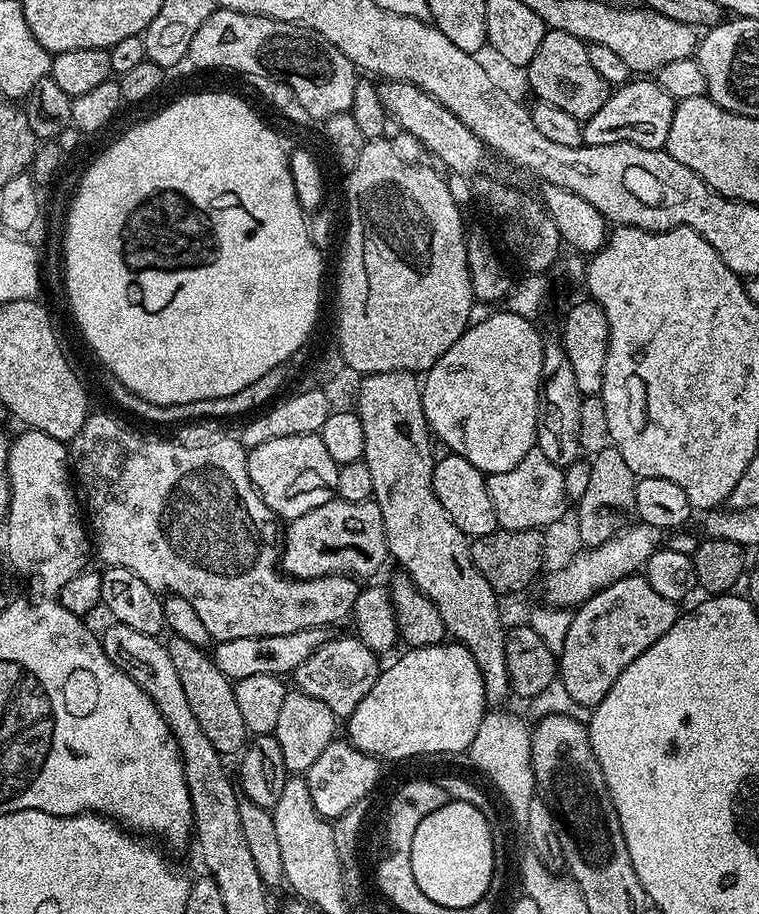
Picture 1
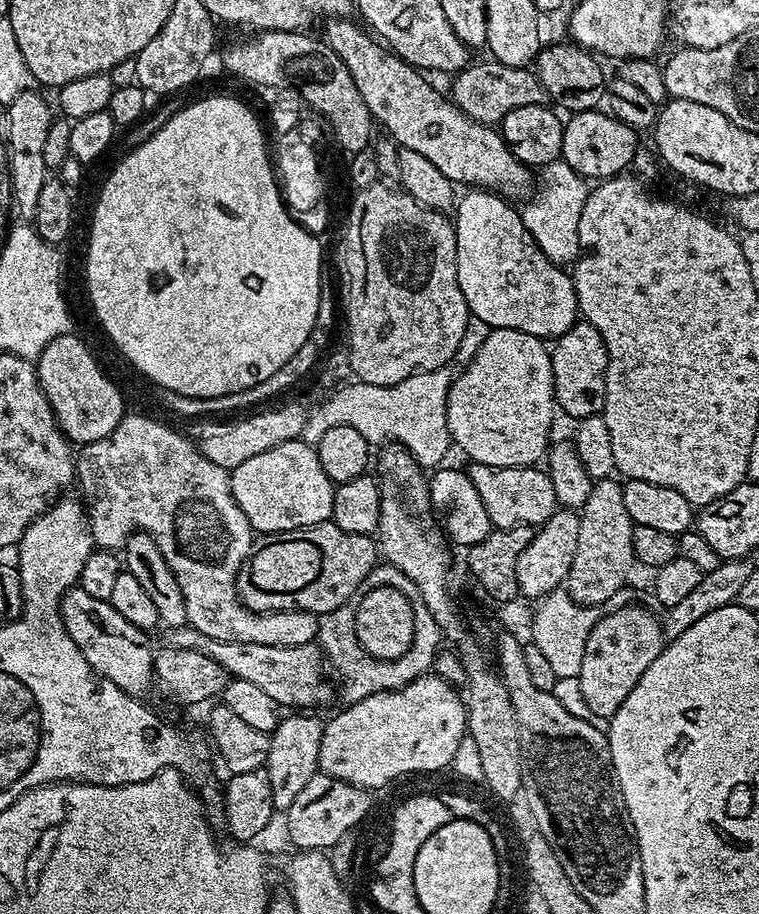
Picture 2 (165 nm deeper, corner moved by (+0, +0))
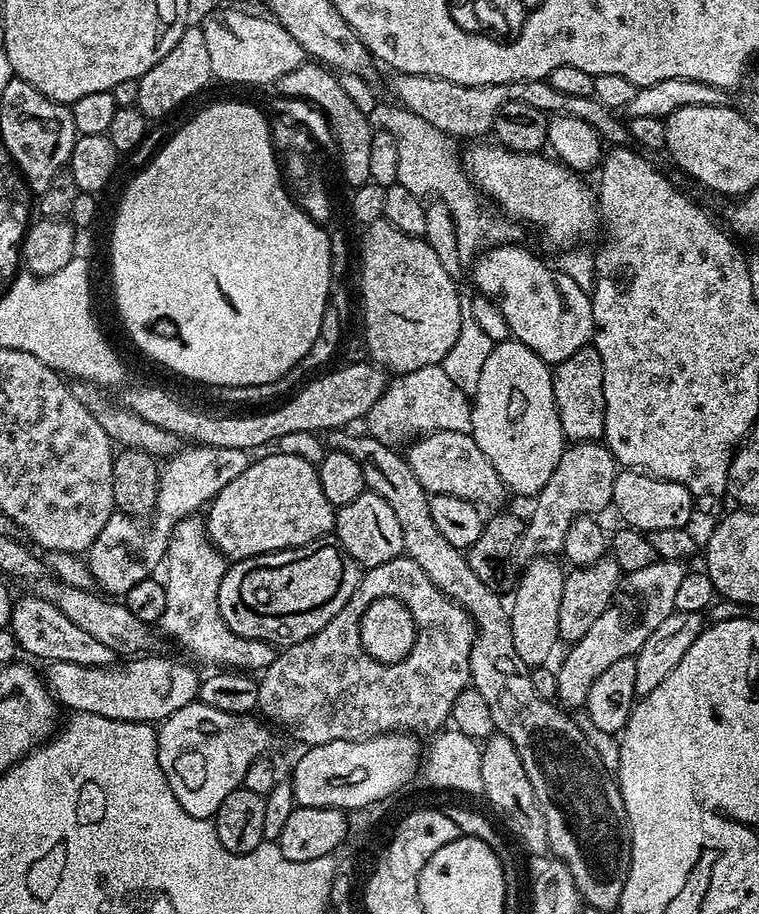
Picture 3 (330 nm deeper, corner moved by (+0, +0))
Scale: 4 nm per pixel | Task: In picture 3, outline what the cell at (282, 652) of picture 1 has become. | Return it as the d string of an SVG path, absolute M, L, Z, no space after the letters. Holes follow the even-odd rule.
M140 654L129 664L117 663L111 667L78 665L54 661L47 665L46 683L57 705L64 704L73 713L89 712L111 720L125 720L139 724L163 722L170 714L182 710L200 695L201 673L196 673L180 660L167 660L164 656Z

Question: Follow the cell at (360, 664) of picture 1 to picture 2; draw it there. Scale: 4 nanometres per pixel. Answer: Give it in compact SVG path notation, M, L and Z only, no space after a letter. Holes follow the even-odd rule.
M191 626L171 629L170 635L172 635L171 647L198 650L198 654L214 658L214 662L218 662L228 671L229 677L259 686L270 698L274 698L274 702L278 705L289 704L292 707L289 709L292 710L312 710L315 704L324 704L334 696L333 685L326 675L325 653L315 643L283 648L262 646L262 642L226 642L210 638Z

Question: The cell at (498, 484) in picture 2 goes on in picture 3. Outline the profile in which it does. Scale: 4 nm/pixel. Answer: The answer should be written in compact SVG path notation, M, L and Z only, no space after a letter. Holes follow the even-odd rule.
M431 432L419 437L406 452L406 459L418 482L430 494L453 496L470 500L477 506L484 504L500 504L506 497L506 489L498 470L478 450L478 442L470 434L456 432Z

